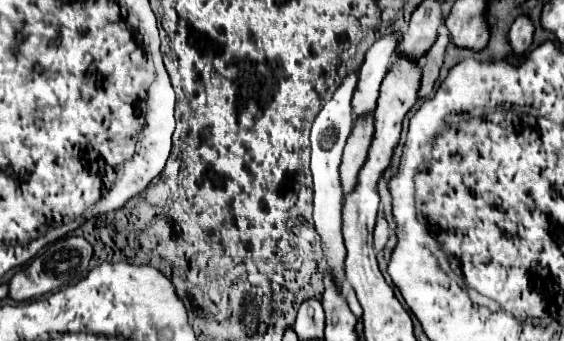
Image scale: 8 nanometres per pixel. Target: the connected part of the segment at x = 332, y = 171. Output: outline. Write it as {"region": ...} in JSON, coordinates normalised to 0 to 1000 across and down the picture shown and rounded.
{"region":[[[631,199],[624,217],[606,229],[606,240],[596,258],[596,270],[589,276],[589,287],[564,328],[553,387],[550,387],[550,422],[553,422],[550,499],[553,499],[553,522],[557,522],[557,657],[560,657],[560,680],[571,698],[571,716],[574,716],[574,762],[578,762],[582,786],[589,792],[589,809],[599,833],[610,821],[610,751],[613,751],[610,710],[606,710],[606,674],[603,674],[606,669],[606,639],[603,639],[606,551],[603,551],[599,481],[603,481],[603,457],[606,457],[613,405],[621,399],[621,381],[628,370],[624,276],[631,264],[635,217],[638,217],[638,199]]]}

